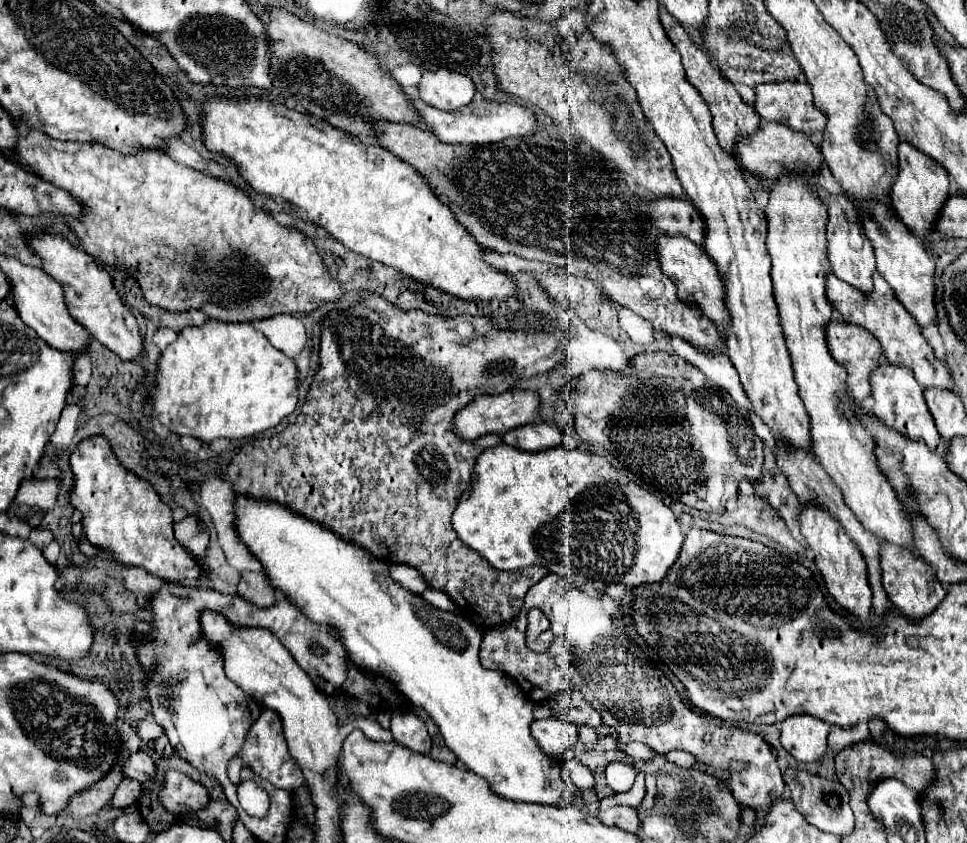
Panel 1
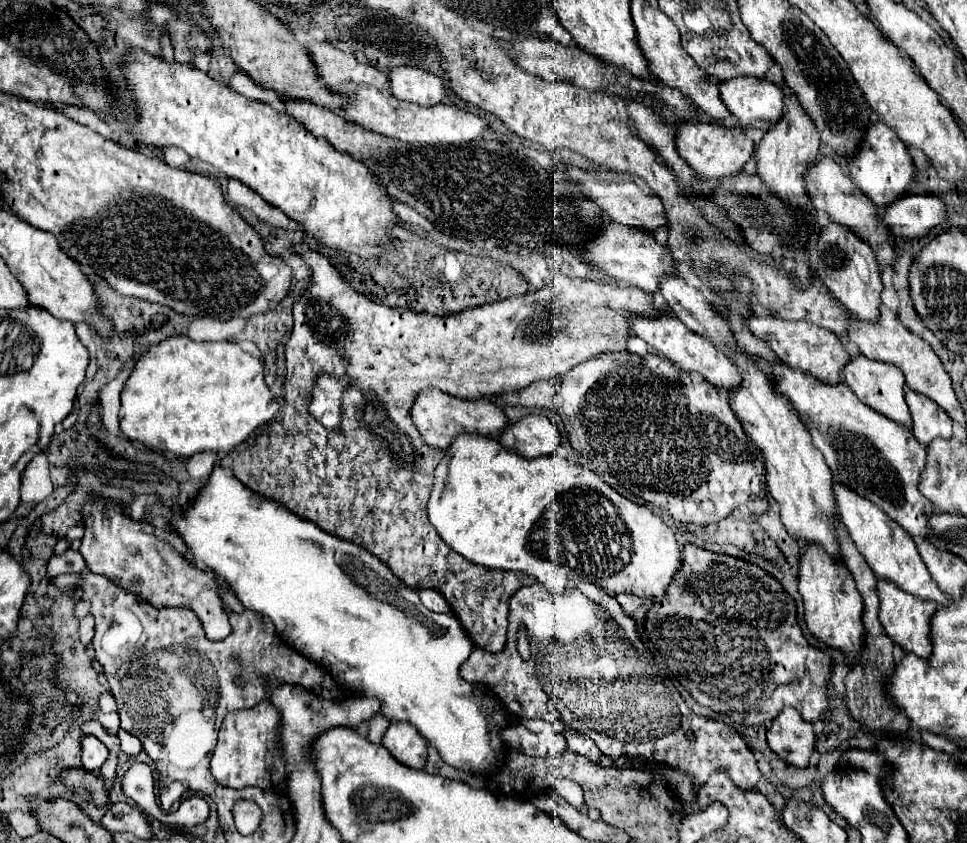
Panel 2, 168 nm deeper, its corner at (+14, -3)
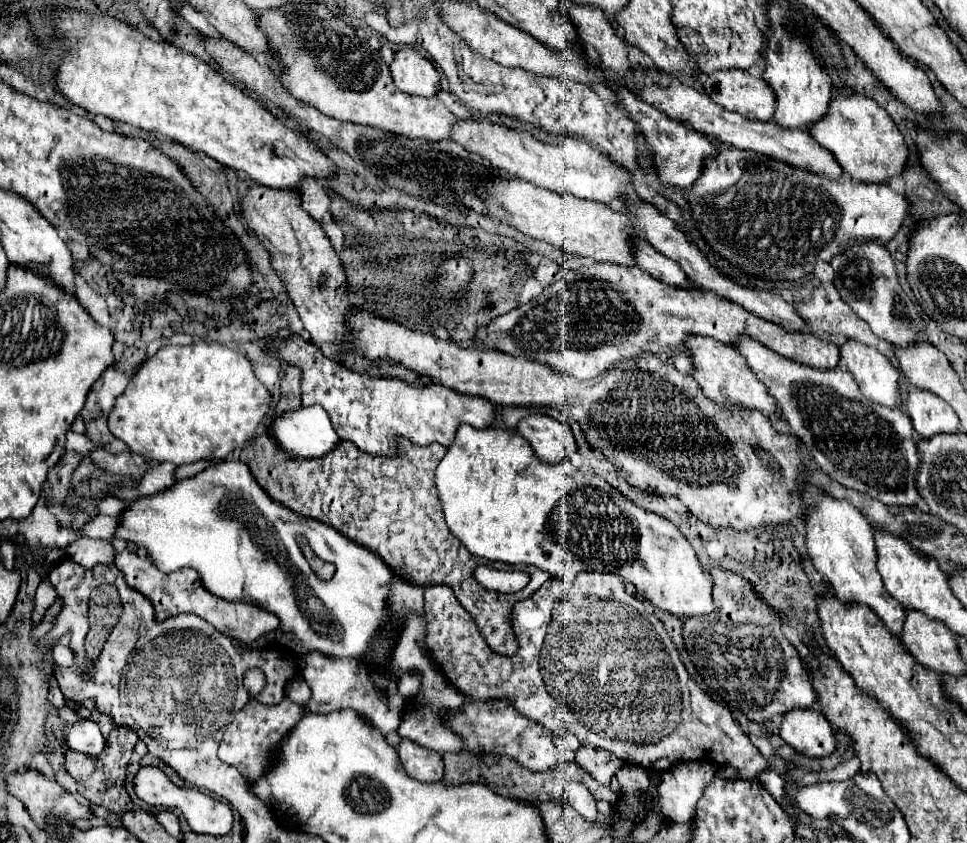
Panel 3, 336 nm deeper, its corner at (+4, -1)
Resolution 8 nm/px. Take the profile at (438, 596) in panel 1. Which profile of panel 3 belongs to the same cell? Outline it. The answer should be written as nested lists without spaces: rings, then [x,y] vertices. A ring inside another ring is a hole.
[[[583,572],[573,584],[549,578],[537,596],[517,602],[513,608],[519,650],[513,658],[495,654],[479,634],[471,614],[461,606],[449,586],[427,586],[425,610],[431,616],[427,642],[431,656],[445,676],[471,700],[507,700],[519,714],[533,718],[549,730],[573,732],[581,744],[603,748],[629,764],[667,770],[677,762],[707,760],[715,766],[731,766],[741,780],[757,780],[769,762],[751,744],[749,736],[733,720],[729,708],[713,702],[687,674],[677,648],[671,644],[661,620],[647,604],[627,592],[625,582],[613,574]]]

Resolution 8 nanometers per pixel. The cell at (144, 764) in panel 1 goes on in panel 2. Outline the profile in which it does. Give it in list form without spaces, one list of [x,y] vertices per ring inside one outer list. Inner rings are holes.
[[[83,736],[81,738],[81,762],[83,768],[89,772],[99,772],[103,762],[107,760],[107,748],[101,740],[97,740],[95,736]]]

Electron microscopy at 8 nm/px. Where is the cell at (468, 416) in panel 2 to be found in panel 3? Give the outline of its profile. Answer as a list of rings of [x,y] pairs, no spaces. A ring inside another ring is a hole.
[[[291,336],[285,344],[281,344],[279,356],[303,370],[303,406],[323,406],[339,438],[351,440],[363,452],[395,456],[395,438],[399,434],[407,436],[411,442],[419,446],[429,446],[431,442],[451,446],[455,430],[461,424],[469,424],[473,428],[487,428],[495,420],[495,406],[485,398],[459,394],[439,384],[409,386],[393,376],[373,378],[367,374],[353,372],[345,368],[341,362],[323,356],[319,346],[315,346],[309,340],[303,340],[301,336]]]

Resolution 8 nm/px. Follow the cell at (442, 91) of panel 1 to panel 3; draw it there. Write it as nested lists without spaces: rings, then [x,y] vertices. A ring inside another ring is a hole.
[[[403,48],[395,52],[391,76],[401,92],[423,98],[435,96],[441,84],[437,68],[427,58],[423,58],[415,48]]]

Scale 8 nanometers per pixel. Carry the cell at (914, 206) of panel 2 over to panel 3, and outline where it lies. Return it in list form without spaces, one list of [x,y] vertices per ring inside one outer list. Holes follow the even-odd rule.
[[[719,144],[719,156],[707,160],[701,178],[689,194],[689,204],[699,230],[717,254],[745,272],[767,280],[799,280],[813,272],[819,260],[829,262],[835,256],[835,248],[843,244],[843,236],[887,244],[901,230],[911,210],[911,202],[891,190],[889,184],[853,184],[849,178],[831,182],[767,156],[727,148],[723,144]]]

